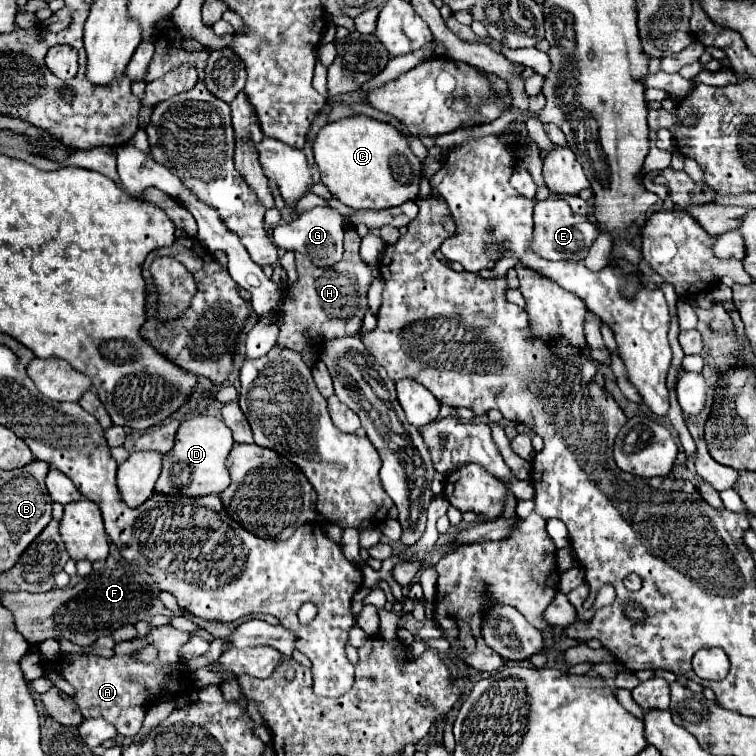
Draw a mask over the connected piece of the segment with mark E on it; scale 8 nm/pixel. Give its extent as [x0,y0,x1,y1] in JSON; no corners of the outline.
[532,196,598,260]

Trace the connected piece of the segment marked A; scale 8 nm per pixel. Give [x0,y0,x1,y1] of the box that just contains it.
[58,626,194,736]

